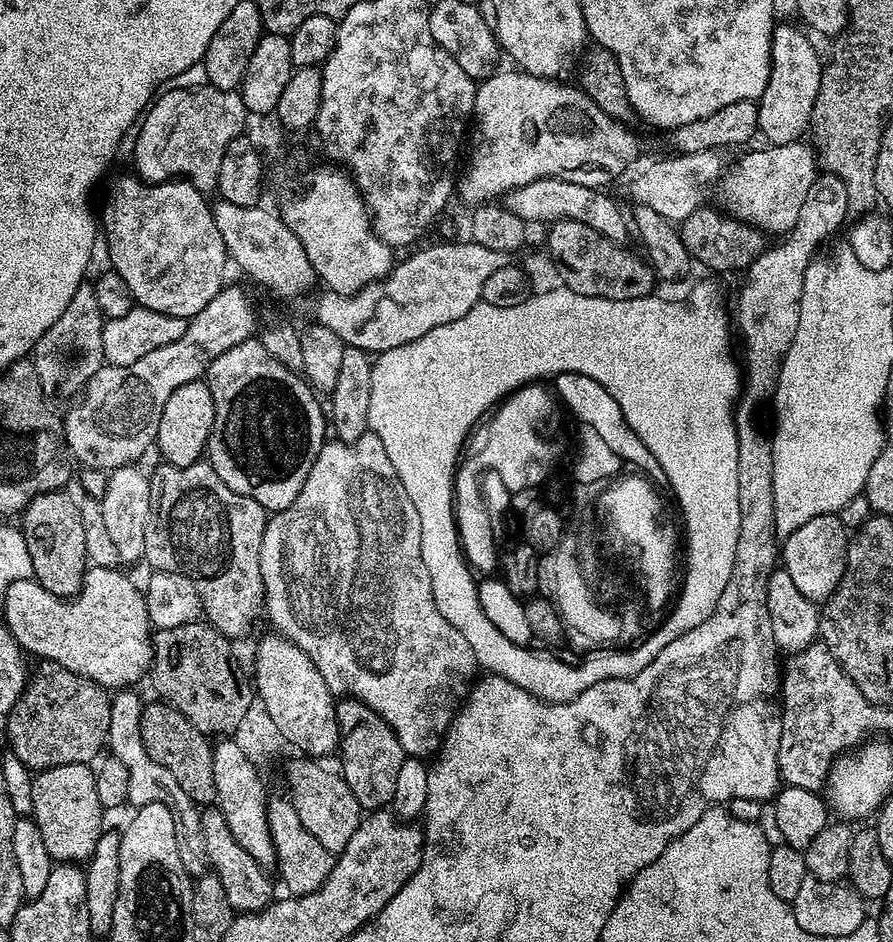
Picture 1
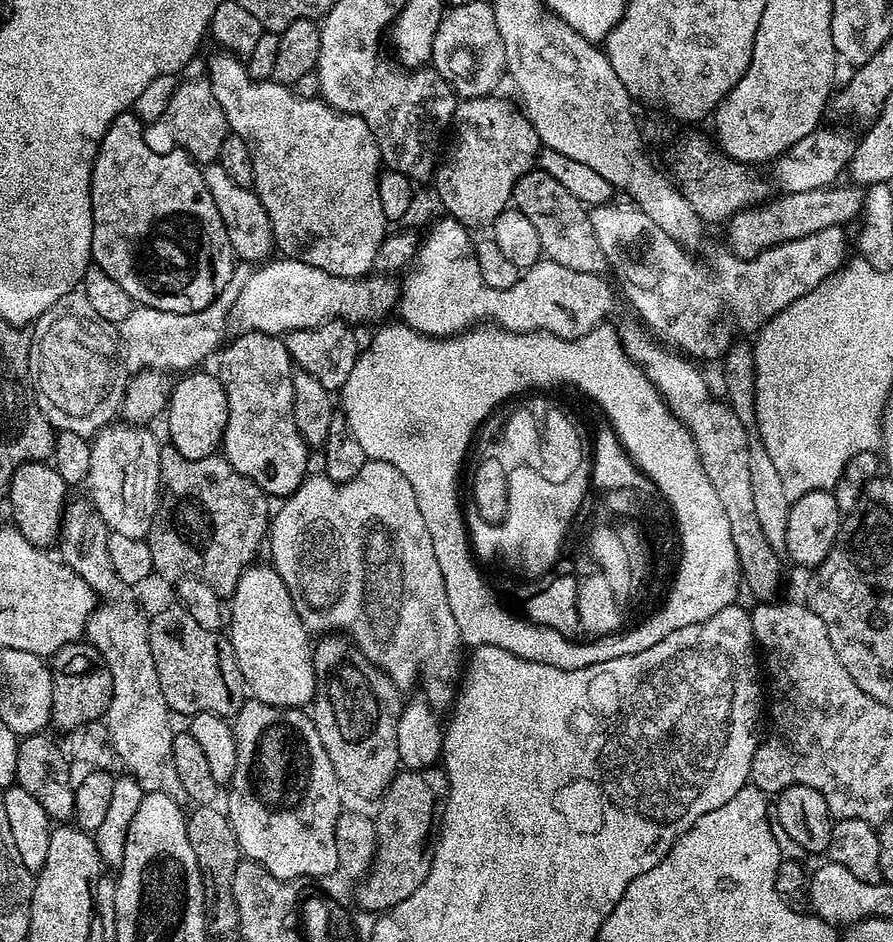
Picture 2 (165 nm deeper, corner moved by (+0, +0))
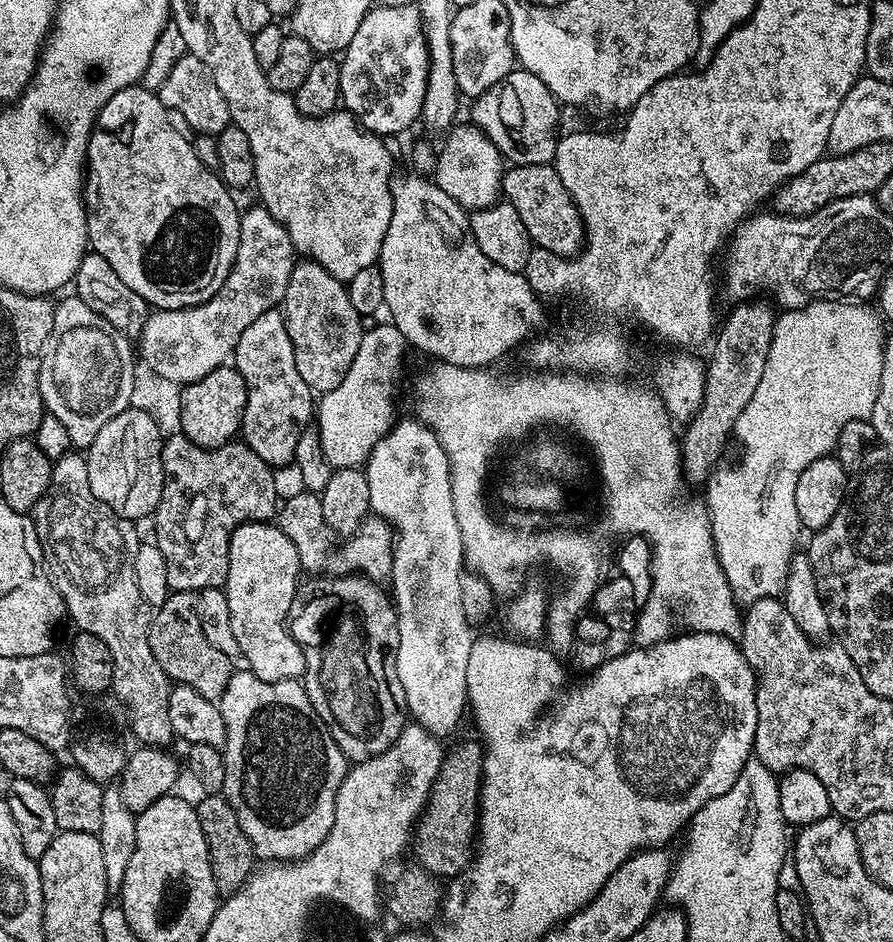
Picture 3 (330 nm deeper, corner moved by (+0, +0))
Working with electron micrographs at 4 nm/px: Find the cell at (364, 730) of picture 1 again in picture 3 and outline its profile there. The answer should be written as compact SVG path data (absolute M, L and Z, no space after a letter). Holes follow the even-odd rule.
M332 574L329 576L332 576L329 580L320 580L324 578L313 579L316 581L309 586L308 593L305 596L303 593L302 599L291 617L290 627L292 629L292 637L302 646L302 654L306 658L302 683L306 694L310 698L310 702L314 706L314 710L318 714L318 718L324 723L324 727L328 729L328 732L334 738L334 742L344 752L344 755L348 757L349 761L359 762L382 754L395 742L398 734L402 734L402 730L406 727L406 712L398 699L398 692L394 687L393 680L393 677L396 675L396 655L398 654L398 642L400 641L398 618L396 617L396 609L389 593L385 589L383 592L380 589L383 587L377 581L370 580L367 576L359 574Z

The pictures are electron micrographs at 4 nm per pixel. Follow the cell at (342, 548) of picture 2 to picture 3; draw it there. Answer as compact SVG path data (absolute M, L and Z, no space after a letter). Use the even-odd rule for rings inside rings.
M305 490L297 497L283 501L278 512L278 527L286 534L286 538L290 538L290 542L294 542L294 550L298 550L300 566L305 573L320 574L323 573L320 572L323 568L332 568L328 570L339 569L341 573L359 574L377 582L387 581L392 575L394 533L385 520L366 519L353 536L347 537L341 543L344 545L337 552L331 552L333 541L328 529L324 527L319 495ZM339 564L340 568L336 568Z

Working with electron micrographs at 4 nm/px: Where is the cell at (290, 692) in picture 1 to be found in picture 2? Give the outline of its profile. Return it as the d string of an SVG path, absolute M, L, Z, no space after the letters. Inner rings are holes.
M260 563L245 568L230 597L232 621L227 621L226 628L230 633L234 658L247 691L255 699L279 708L304 708L316 697L313 645L310 640L308 644L310 633L298 618L290 592L275 568Z

